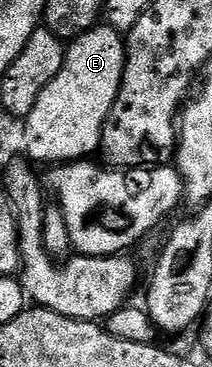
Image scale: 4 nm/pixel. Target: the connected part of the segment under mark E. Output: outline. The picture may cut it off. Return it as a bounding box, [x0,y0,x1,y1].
[24,24,124,164]

